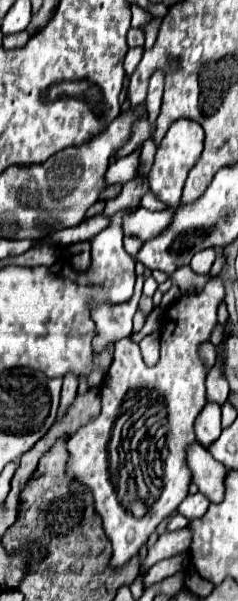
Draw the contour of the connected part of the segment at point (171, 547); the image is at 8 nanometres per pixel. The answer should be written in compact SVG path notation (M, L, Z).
M189 527L175 533L163 533L159 536L159 541L148 549L139 574L148 571L157 561L173 557L173 555L181 555L187 549L189 549Z

